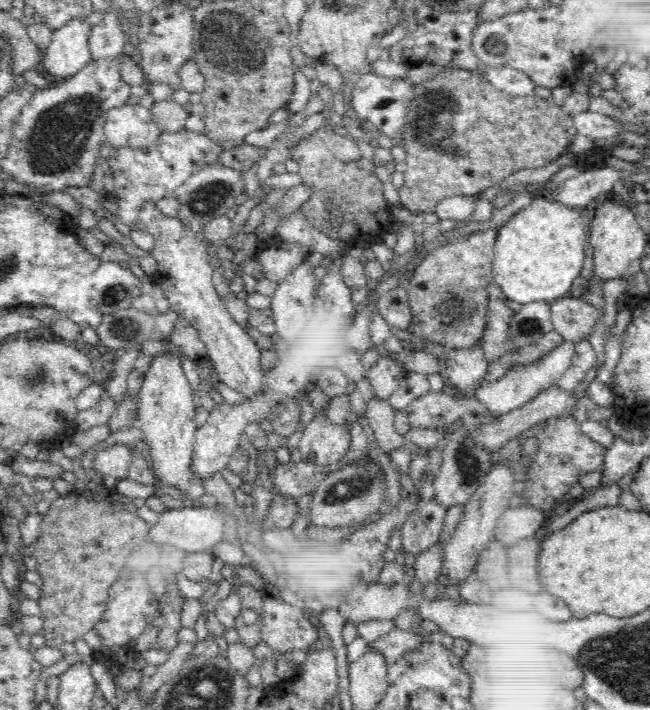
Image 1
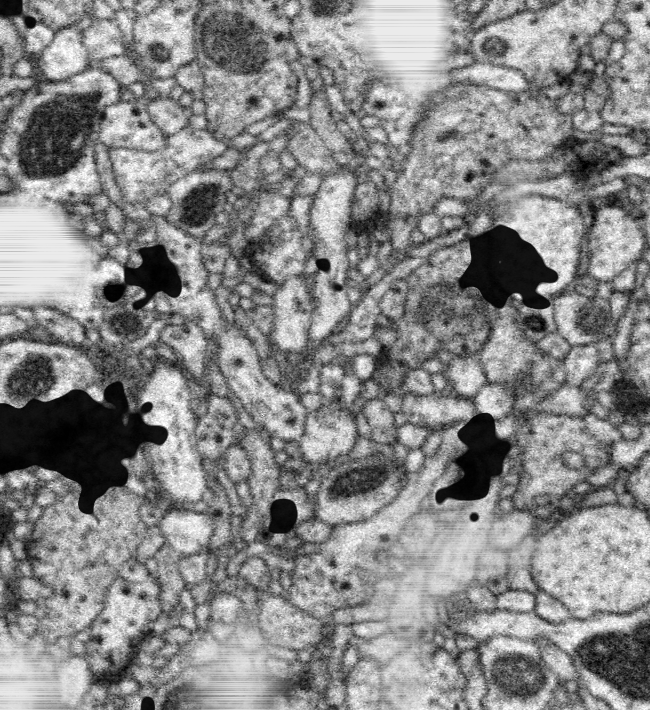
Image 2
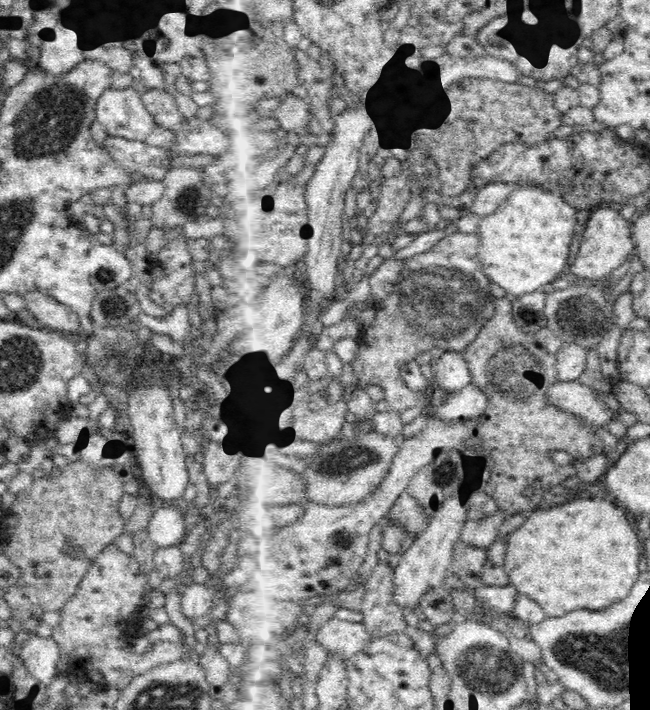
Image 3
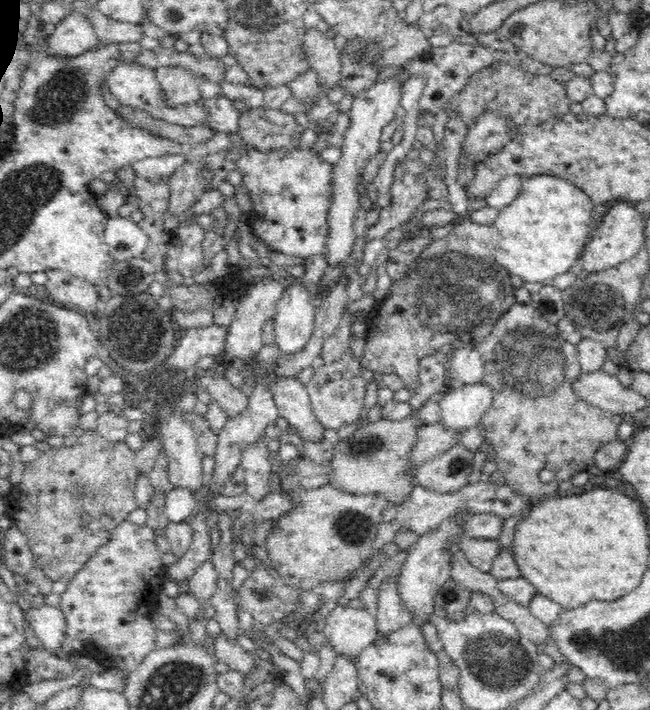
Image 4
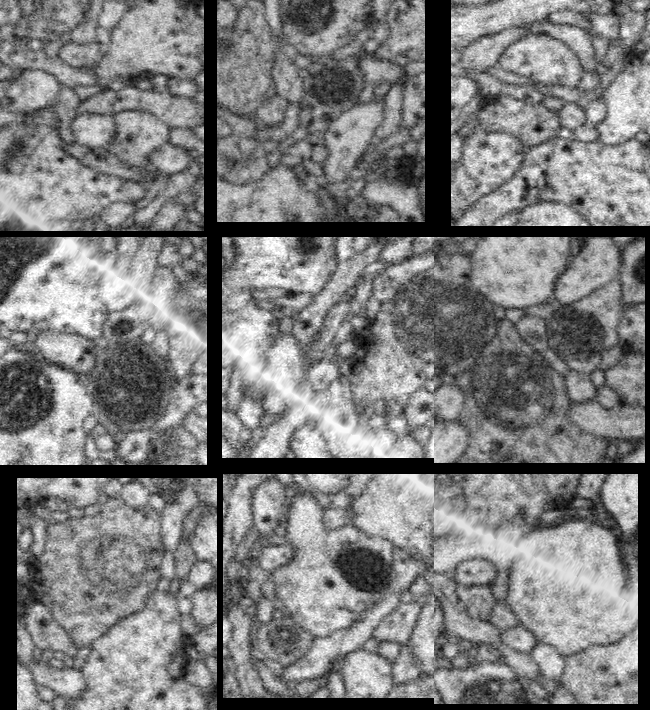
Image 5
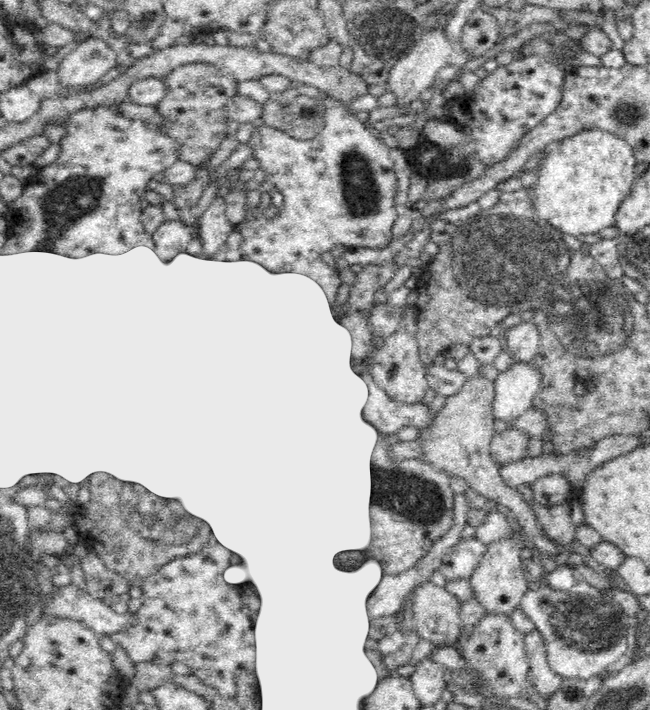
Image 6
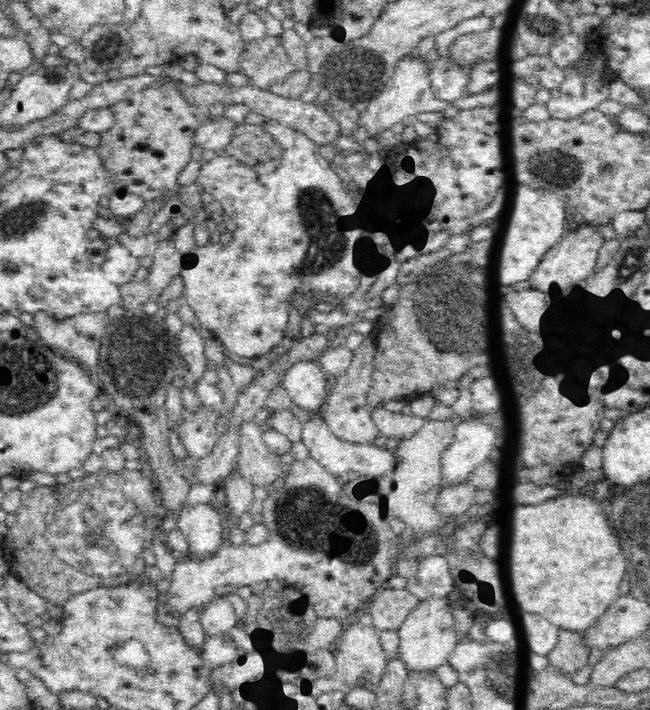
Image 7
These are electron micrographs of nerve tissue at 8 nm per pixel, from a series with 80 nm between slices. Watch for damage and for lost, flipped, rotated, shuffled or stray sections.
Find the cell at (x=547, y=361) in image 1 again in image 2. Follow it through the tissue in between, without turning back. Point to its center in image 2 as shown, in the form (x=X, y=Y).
(x=492, y=403)

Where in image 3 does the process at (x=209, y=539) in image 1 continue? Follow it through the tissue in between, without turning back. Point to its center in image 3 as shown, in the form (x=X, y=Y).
(x=167, y=528)

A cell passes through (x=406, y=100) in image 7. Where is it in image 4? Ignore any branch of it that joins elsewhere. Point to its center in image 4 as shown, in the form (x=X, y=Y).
(x=376, y=106)

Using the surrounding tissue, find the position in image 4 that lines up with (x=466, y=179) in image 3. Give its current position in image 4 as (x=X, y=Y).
(x=483, y=170)

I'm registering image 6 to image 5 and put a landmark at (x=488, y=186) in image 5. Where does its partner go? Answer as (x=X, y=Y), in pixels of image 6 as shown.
(x=526, y=121)

